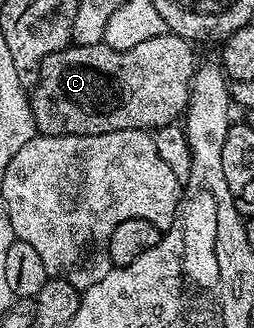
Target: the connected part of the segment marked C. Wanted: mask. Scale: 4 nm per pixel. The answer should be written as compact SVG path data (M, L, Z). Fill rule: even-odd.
M165 34L149 37L133 49L113 49L101 42L97 45L76 47L68 45L63 50L45 57L39 66L39 76L30 88L31 112L35 129L41 135L100 135L110 131L146 131L163 127L186 112L191 96L191 79L195 76L197 58L188 40L180 35Z

